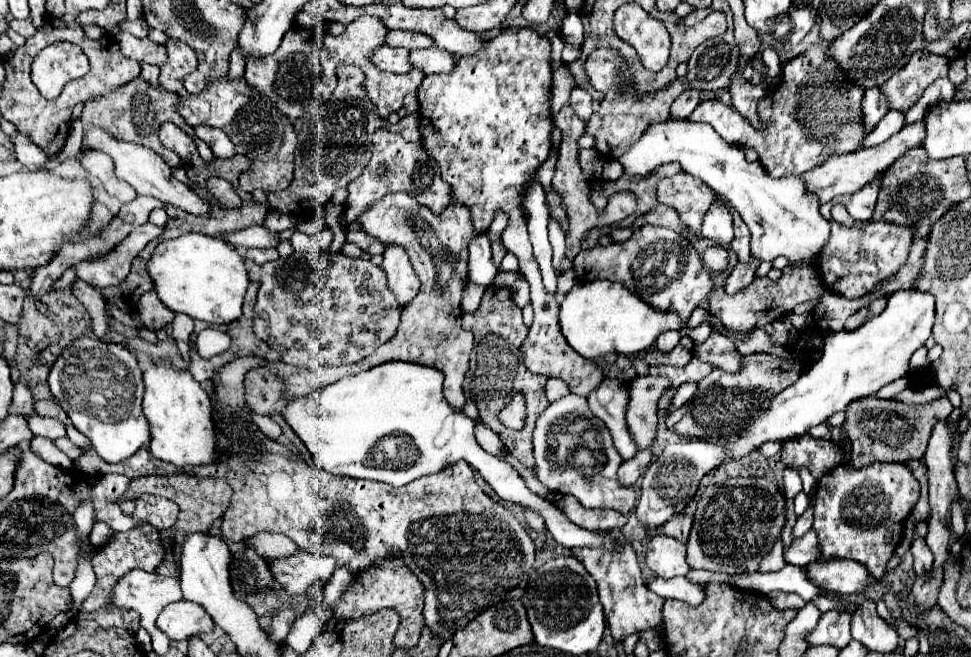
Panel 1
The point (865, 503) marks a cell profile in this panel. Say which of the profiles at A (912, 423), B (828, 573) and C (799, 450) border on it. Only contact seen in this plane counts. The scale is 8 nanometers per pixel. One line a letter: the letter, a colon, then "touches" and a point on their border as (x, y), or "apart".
A: touches (873, 462)
B: touches (854, 560)
C: touches (831, 468)

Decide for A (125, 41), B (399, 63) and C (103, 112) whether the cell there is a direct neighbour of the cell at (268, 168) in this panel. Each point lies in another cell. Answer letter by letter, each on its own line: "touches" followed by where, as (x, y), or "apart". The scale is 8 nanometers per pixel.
A: touches (166, 55)
B: apart
C: touches (177, 104)

